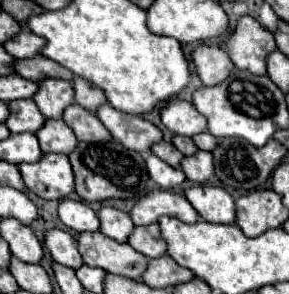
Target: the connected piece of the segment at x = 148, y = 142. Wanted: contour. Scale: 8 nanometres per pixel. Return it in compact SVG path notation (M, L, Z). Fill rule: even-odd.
M102 104L94 114L108 128L112 138L118 140L124 148L136 152L150 152L150 146L162 140L160 128L156 128L152 122L140 116L118 112L116 108L110 108L110 104Z

